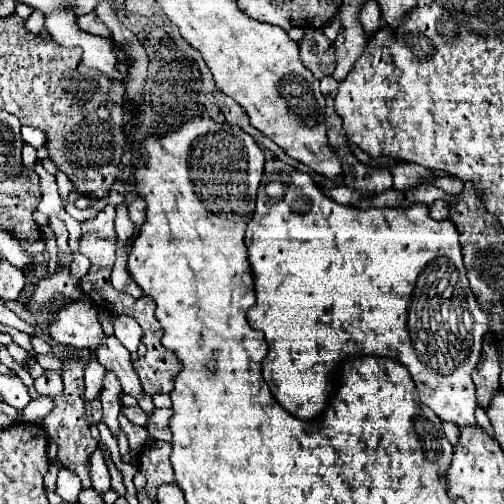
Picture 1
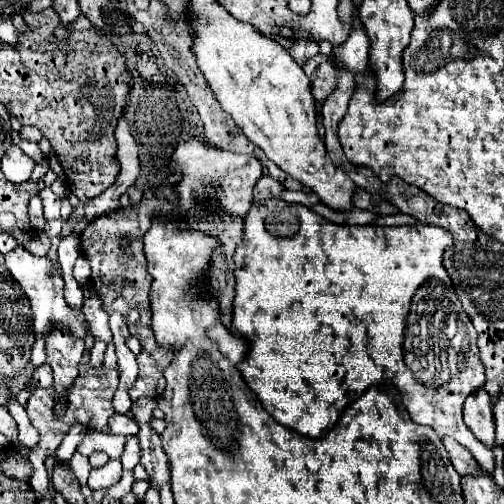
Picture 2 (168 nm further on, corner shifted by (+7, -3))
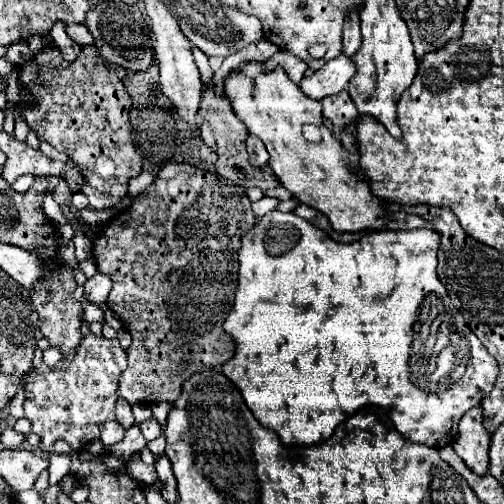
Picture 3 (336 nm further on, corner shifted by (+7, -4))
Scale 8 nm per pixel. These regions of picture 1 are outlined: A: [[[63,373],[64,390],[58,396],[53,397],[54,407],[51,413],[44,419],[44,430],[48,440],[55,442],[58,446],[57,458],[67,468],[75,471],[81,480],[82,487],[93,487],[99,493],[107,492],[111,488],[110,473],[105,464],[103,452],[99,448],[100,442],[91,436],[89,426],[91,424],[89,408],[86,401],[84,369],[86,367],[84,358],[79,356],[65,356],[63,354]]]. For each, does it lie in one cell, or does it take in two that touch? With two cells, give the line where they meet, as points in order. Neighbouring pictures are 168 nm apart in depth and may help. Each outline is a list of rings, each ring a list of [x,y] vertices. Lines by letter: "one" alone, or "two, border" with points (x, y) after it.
A: two, border (98, 447), (88, 456), (87, 461), (88, 477), (92, 486)

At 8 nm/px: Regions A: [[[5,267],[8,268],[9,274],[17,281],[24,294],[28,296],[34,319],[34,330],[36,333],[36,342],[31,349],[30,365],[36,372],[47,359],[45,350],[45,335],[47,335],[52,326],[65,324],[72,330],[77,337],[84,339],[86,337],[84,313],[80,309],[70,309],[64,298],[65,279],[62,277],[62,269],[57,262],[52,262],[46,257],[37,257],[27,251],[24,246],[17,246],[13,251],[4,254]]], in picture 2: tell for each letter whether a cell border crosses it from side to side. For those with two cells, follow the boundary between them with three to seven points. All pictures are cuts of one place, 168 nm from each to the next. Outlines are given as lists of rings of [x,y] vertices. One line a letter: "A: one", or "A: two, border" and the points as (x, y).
A: one

